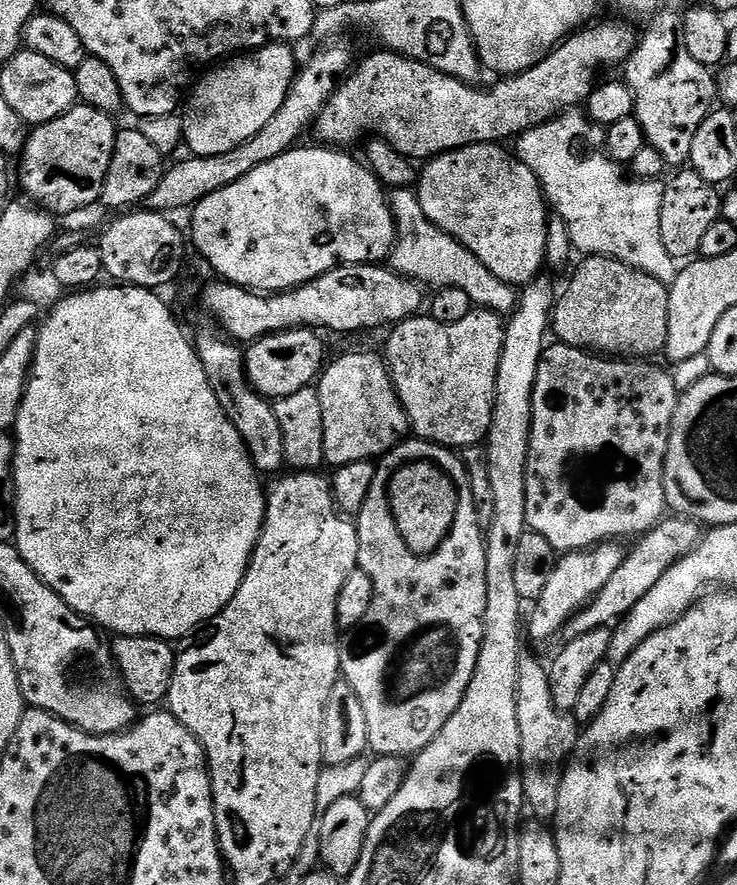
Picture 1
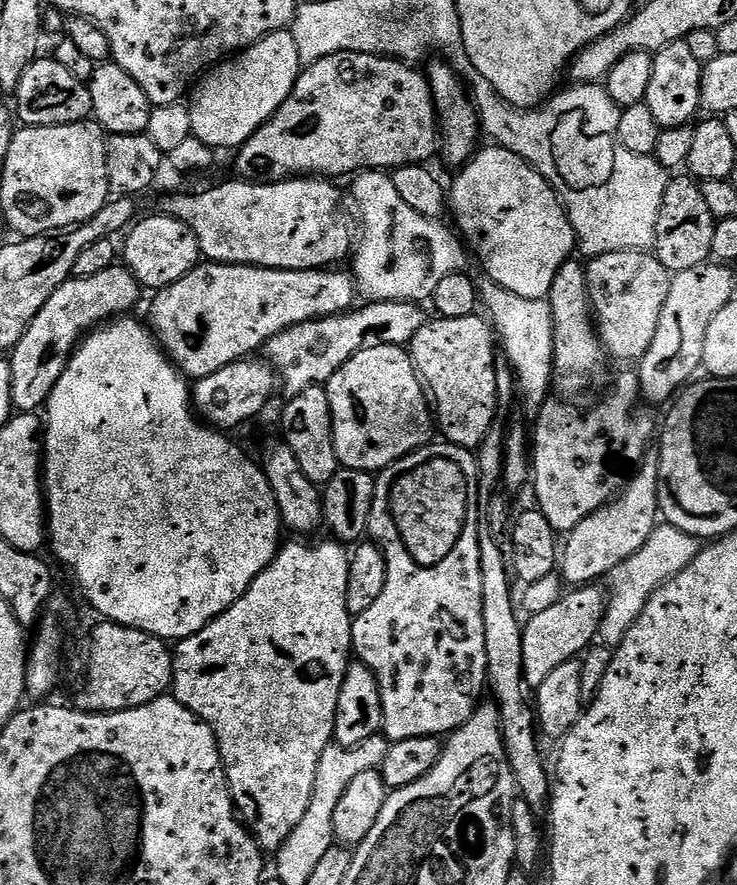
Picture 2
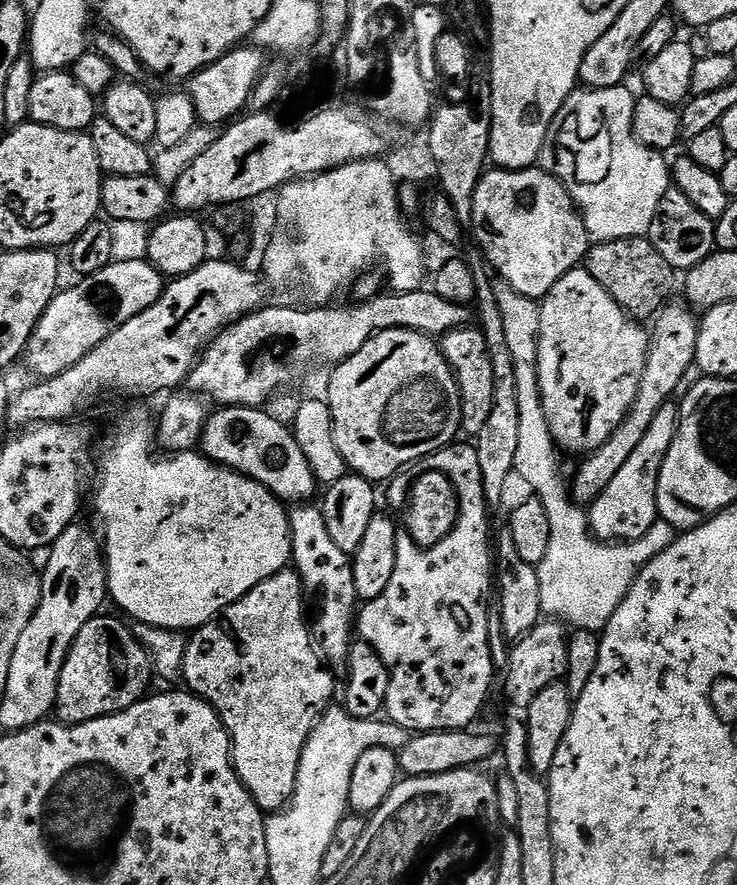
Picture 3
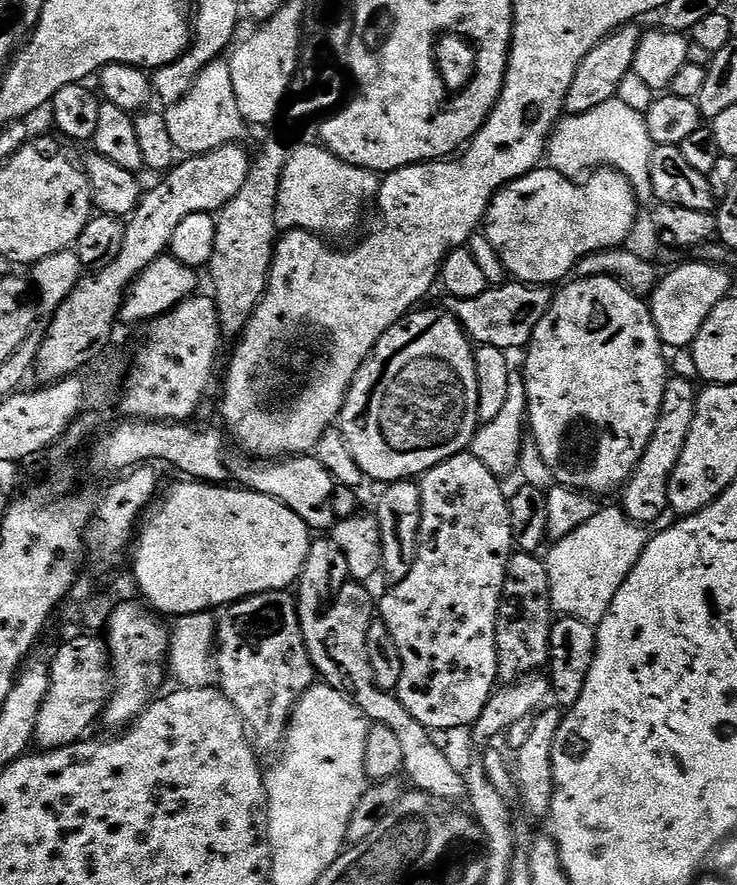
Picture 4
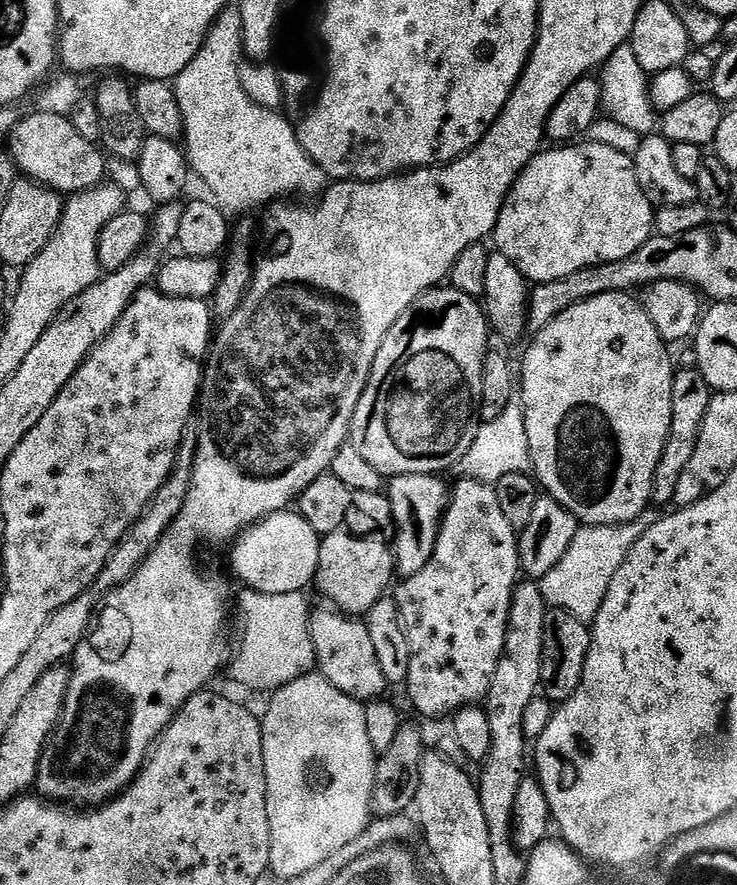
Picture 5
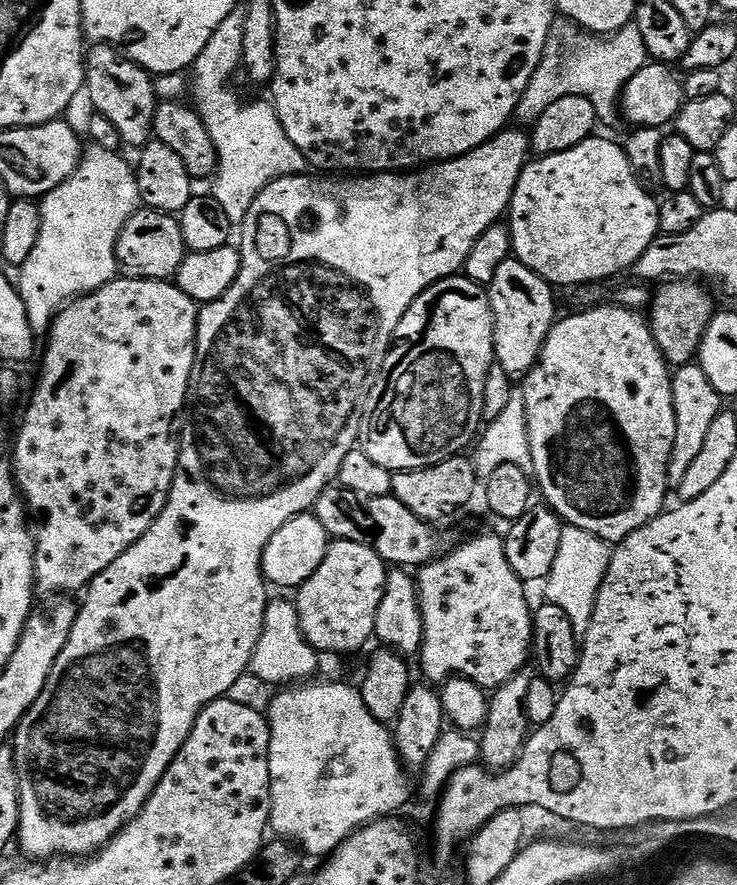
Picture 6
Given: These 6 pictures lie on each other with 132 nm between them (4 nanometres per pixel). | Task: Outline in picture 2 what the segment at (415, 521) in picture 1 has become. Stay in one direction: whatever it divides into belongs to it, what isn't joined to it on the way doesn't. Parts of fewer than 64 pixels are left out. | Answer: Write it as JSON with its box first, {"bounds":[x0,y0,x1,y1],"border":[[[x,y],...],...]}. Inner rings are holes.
{"bounds":[388,457,470,568],"border":[[[431,457],[425,461],[420,466],[412,469],[408,475],[397,478],[390,492],[388,507],[392,512],[392,520],[400,529],[407,552],[422,567],[432,568],[438,562],[442,562],[446,555],[450,554],[461,536],[470,507],[470,482],[466,479],[463,468],[455,465],[454,462],[450,462],[449,459]]]}

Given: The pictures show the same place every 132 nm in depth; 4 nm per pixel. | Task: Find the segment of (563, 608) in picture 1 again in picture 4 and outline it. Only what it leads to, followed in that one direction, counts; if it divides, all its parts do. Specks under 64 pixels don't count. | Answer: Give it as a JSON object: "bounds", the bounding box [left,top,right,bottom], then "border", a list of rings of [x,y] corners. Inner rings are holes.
{"bounds":[622,375,698,526],"border":[[[673,375],[666,382],[666,390],[662,394],[662,410],[658,414],[658,426],[654,426],[654,434],[638,466],[622,488],[622,493],[624,492],[622,507],[629,520],[633,520],[636,524],[652,526],[655,520],[663,518],[664,512],[669,511],[670,477],[674,474],[674,466],[678,466],[678,458],[682,458],[682,450],[686,450],[690,426],[694,426],[697,395],[698,388],[684,376]]]}

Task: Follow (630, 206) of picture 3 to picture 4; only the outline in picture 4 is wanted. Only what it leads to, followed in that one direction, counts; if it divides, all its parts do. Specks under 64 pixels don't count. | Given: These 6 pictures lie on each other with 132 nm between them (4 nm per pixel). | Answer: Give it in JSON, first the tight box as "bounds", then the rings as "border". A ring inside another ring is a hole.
{"bounds":[546,98,653,198],"border":[[[615,98],[602,102],[600,106],[586,110],[585,113],[565,115],[548,138],[546,160],[554,171],[575,181],[599,169],[613,168],[630,181],[637,197],[644,198],[653,195],[651,182],[653,147],[650,130],[646,130],[644,113],[626,106],[626,102]]]}

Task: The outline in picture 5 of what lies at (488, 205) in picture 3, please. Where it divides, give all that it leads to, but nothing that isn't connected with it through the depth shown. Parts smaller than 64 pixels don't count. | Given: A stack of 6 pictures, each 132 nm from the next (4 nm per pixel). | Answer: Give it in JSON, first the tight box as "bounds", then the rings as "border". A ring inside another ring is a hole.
{"bounds":[495,143,654,285],"border":[[[578,143],[552,146],[549,152],[537,152],[510,190],[496,223],[495,251],[510,258],[510,262],[514,262],[533,285],[555,282],[557,278],[566,278],[566,274],[586,270],[586,266],[630,258],[630,254],[654,234],[654,209],[646,194],[642,194],[642,186],[638,186],[632,156],[614,150],[614,146]]]}

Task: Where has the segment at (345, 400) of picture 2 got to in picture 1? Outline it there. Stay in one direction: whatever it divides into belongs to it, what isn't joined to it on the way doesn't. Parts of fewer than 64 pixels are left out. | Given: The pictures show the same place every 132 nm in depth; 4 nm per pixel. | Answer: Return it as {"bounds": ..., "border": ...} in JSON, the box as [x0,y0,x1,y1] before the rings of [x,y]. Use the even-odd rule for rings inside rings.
{"bounds":[318,352,410,469],"border":[[[348,352],[318,377],[324,431],[324,464],[338,469],[359,460],[375,461],[409,435],[410,425],[392,385],[388,365],[372,352]]]}

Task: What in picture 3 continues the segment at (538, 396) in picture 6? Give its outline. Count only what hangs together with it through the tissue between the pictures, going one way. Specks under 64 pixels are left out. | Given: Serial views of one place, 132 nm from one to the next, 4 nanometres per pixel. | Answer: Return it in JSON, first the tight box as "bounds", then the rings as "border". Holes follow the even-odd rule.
{"bounds":[538,266,649,454],"border":[[[577,266],[571,268],[560,281],[548,291],[540,304],[540,341],[538,342],[538,382],[542,394],[542,406],[546,410],[546,422],[550,422],[550,434],[556,440],[557,449],[568,452],[584,452],[591,454],[604,445],[610,437],[622,426],[632,408],[634,398],[638,394],[638,388],[642,382],[642,376],[646,370],[646,358],[648,357],[649,333],[639,328],[637,321],[624,311],[624,307],[604,289],[594,277],[588,273],[587,267]]]}

